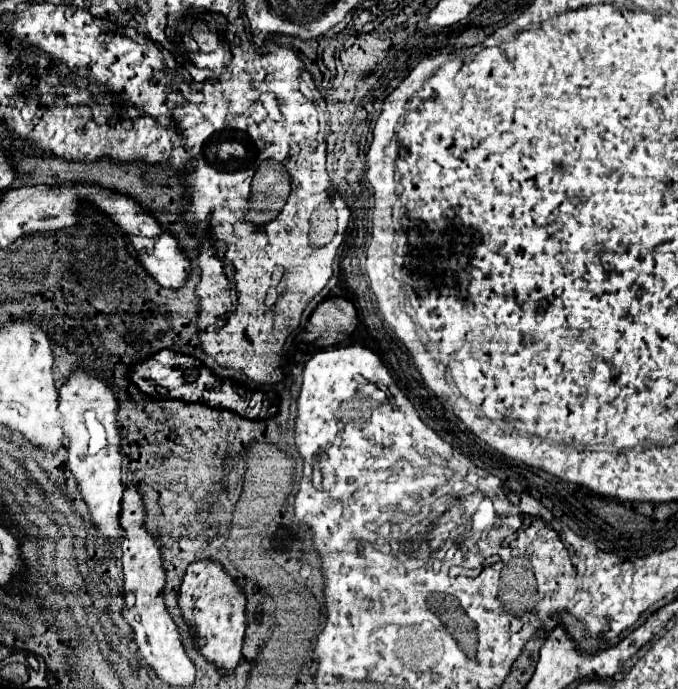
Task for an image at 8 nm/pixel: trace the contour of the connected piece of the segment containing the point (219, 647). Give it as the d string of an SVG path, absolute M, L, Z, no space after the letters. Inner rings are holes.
M202 559L188 565L184 581L180 585L180 609L194 633L194 643L200 653L216 663L222 671L230 671L240 661L240 651L246 633L246 595L244 589L224 571L222 563L214 559Z

